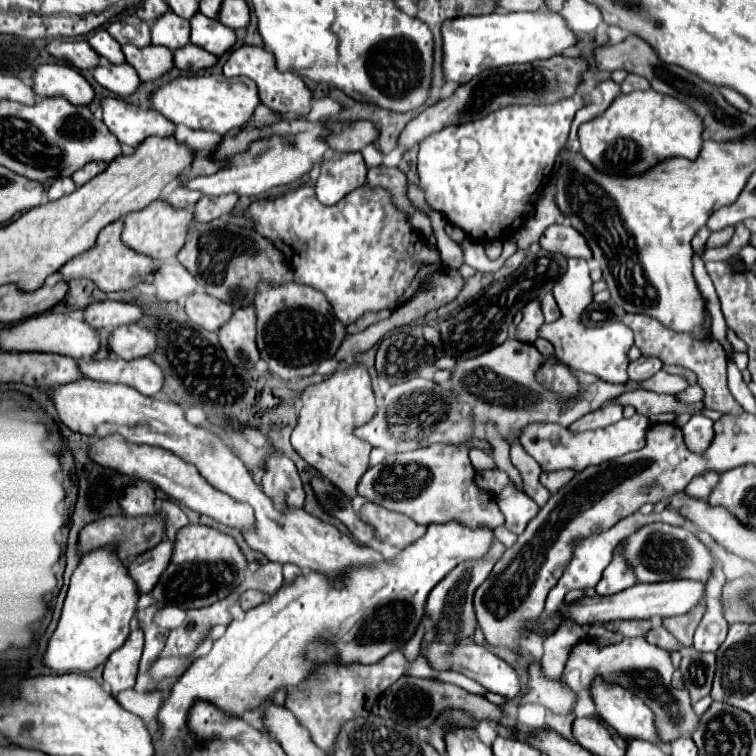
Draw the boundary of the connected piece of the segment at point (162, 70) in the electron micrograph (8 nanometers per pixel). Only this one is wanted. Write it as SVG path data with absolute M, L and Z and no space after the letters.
M134 44L122 46L122 52L126 56L126 62L134 66L142 82L152 82L166 74L174 64L172 64L172 50L164 46L146 46L138 48Z

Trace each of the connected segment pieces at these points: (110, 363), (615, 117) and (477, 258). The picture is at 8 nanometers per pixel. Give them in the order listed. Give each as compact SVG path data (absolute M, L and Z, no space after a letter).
M108 358L100 362L80 362L82 372L86 372L86 378L100 380L100 382L118 382L136 388L144 396L156 396L164 386L164 372L158 364L154 364L152 358L134 358L134 360L122 360L122 358Z
M654 90L620 94L606 112L584 122L578 130L582 156L610 176L640 176L666 158L698 158L702 150L702 118L684 102Z
M464 238L460 242L460 248L462 248L462 254L464 254L464 264L468 264L476 270L484 270L488 274L494 274L496 270L500 270L500 266L506 260L504 256L500 256L498 260L488 260L483 244L473 238Z

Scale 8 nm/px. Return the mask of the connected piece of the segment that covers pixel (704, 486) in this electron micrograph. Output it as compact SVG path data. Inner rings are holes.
M708 472L706 476L696 476L688 486L686 486L686 494L696 498L696 500L708 500L710 492L716 488L716 484L720 482L720 476L716 472Z

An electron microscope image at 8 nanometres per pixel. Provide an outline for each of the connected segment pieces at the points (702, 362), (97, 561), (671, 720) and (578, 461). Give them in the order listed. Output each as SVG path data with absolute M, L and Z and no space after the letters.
M624 314L622 322L634 332L634 344L640 348L642 356L656 356L664 364L684 366L684 368L688 368L688 370L692 370L696 374L698 384L706 392L706 398L704 398L706 408L722 412L722 414L728 414L728 416L744 414L744 408L736 402L736 398L728 390L728 380L726 380L728 360L726 360L726 352L724 352L722 344L712 336L710 314L706 314L706 320L702 324L702 328L706 330L706 338L702 338L702 340L692 336L692 332L674 332L672 328L666 328L656 318L646 316L646 314Z
M90 552L76 566L62 614L48 648L42 656L46 668L58 674L90 672L124 644L130 634L130 620L136 612L138 590L126 568L114 560L114 552Z
M624 638L622 642L610 646L598 646L590 640L582 640L570 652L570 658L564 666L564 676L568 672L578 672L582 688L586 690L592 688L596 676L600 676L604 682L622 684L624 688L632 690L656 714L658 730L662 732L662 740L666 740L666 744L674 740L674 736L690 736L694 732L694 726L698 724L688 692L674 690L670 686L674 666L668 652L660 646L648 644L644 638Z
M634 414L632 418L622 418L618 424L582 432L582 434L572 434L568 428L558 428L556 424L530 424L530 428L522 432L520 444L542 466L542 470L574 468L578 472L590 464L600 464L604 460L622 456L626 452L640 450L644 446L648 426L650 420L642 414Z

